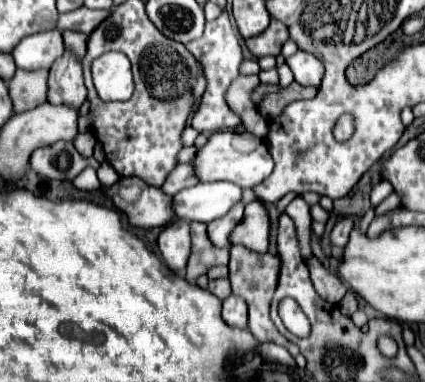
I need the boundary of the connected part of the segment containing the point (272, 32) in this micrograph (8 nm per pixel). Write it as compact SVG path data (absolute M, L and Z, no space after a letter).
M272 19L264 33L246 39L246 47L256 57L264 57L264 55L274 55L276 57L286 39L288 39L286 25L282 21L278 21L278 19Z

